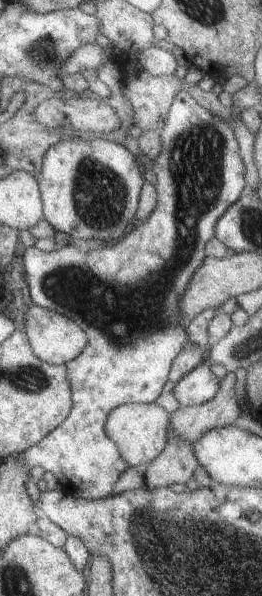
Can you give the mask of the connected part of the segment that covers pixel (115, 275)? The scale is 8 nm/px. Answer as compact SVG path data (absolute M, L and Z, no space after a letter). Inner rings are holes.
M179 90L171 104L168 116L166 117L164 126L159 130L162 139L162 150L159 157L155 160L154 172L157 176L156 198L158 203L155 209L149 215L146 222L134 223L127 233L118 241L107 244L107 248L99 250L89 249L82 250L74 246L63 246L53 251L41 251L36 246L28 247L23 253L23 263L25 266L25 279L28 285L28 292L32 303L45 309L63 314L68 318L73 318L77 325L85 331L88 337L86 348L71 361L65 364L68 380L72 391L72 408L69 415L60 423L53 431L50 431L39 443L28 447L23 453L19 453L22 457L21 461L24 466L29 469L35 466L43 467L46 471L51 471L56 475L61 491L67 492L67 495L74 495L76 498L86 500L100 500L113 495L114 485L125 469L128 468L125 460L119 455L117 444L106 434L105 422L110 411L123 404L150 404L154 399L159 397L167 387L168 375L175 357L179 351L186 346L188 339L185 325L180 321L180 311L178 301L187 289L194 271L204 262L205 245L207 241L214 237L215 226L217 220L233 205L242 195L243 187L245 187L245 163L239 154L239 144L235 139L235 134L231 125L224 122L219 116L213 115L210 111L204 110L186 90Z

